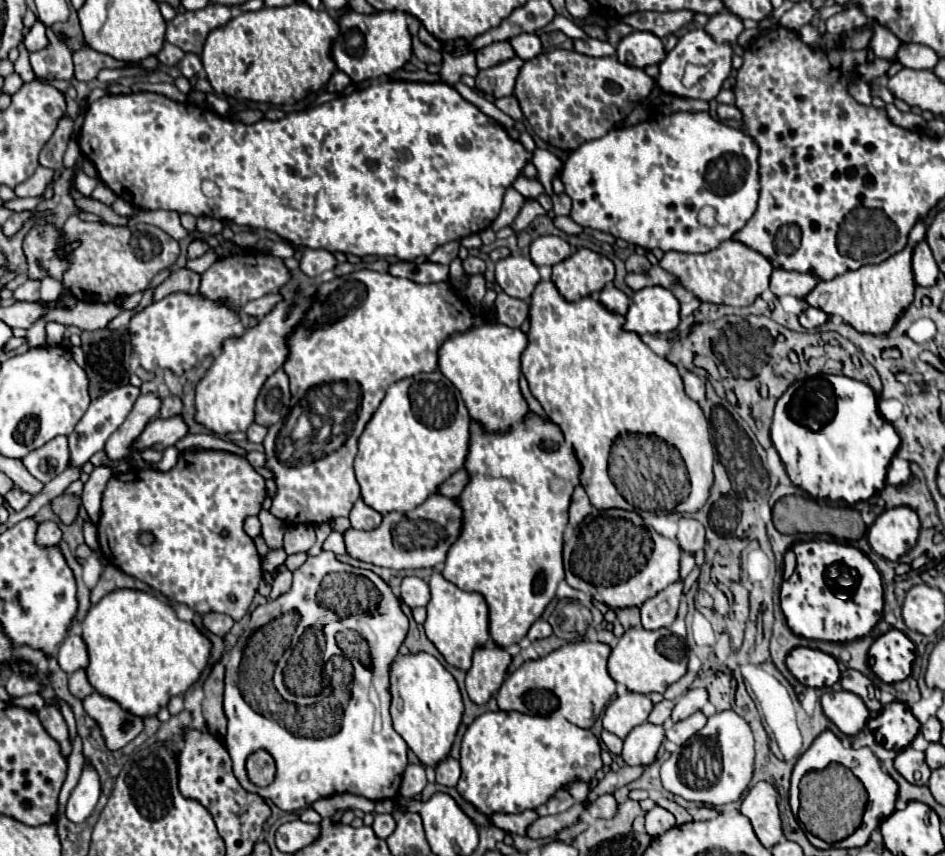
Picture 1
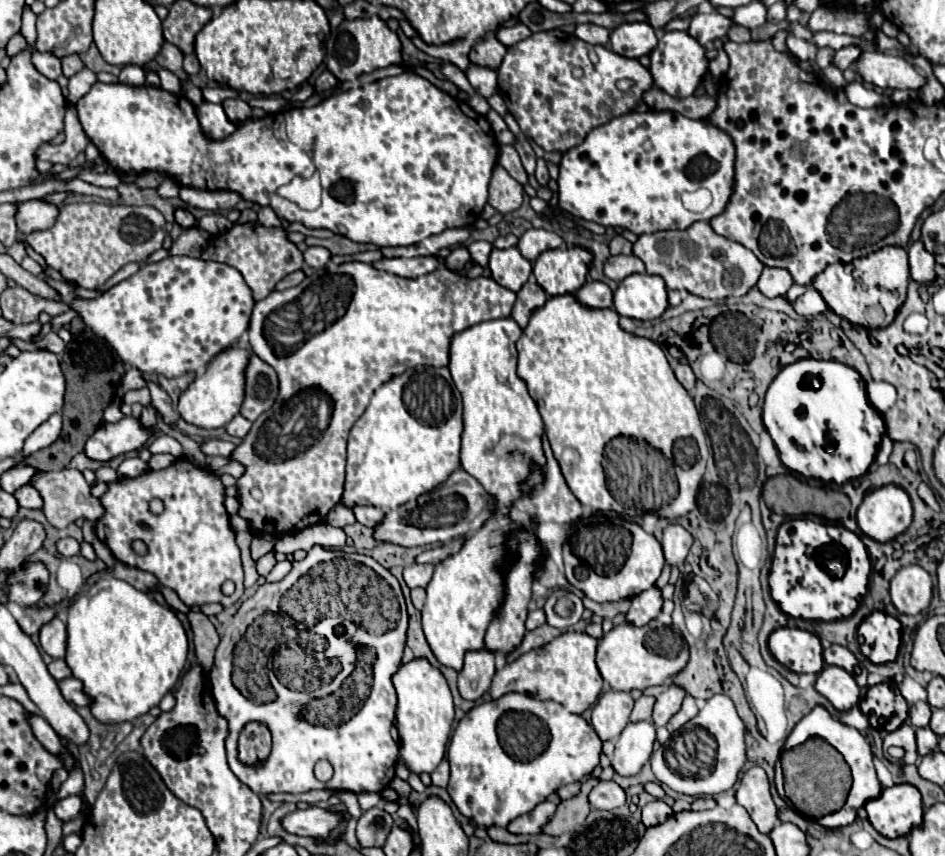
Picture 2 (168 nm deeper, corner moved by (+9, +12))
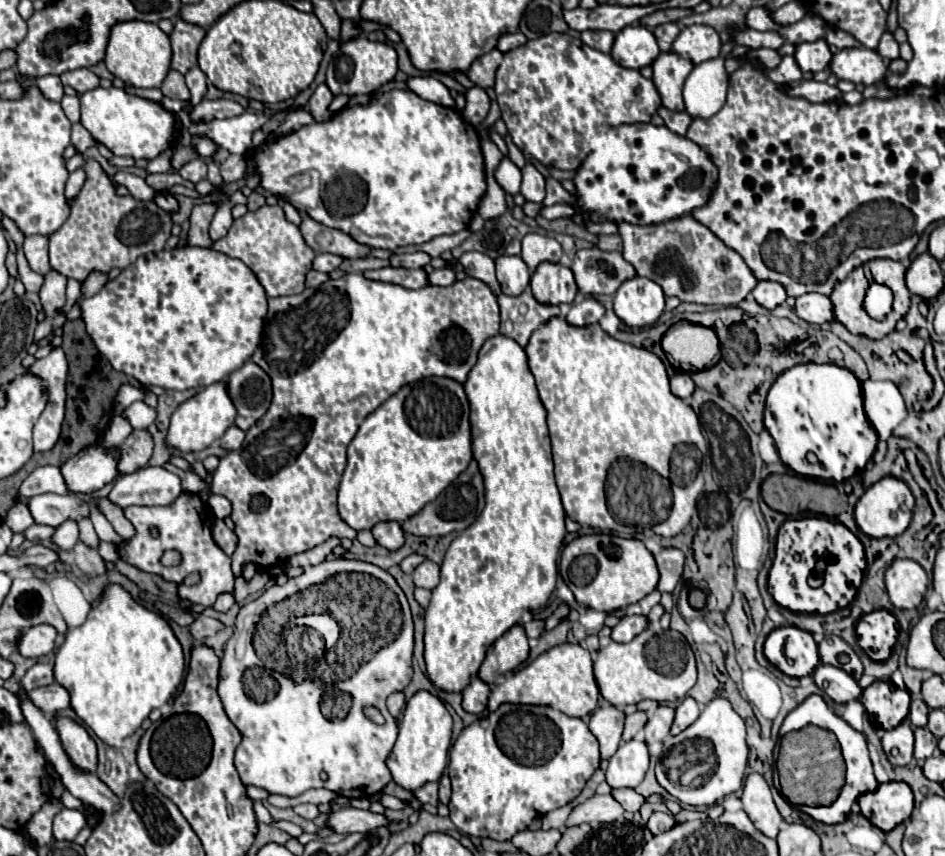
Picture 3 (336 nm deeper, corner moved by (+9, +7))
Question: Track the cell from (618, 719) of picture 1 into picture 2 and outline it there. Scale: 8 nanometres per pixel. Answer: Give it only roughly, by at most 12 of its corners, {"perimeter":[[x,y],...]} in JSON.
{"perimeter":[[606,690],[592,708],[602,740],[616,740],[630,720],[634,698]]}

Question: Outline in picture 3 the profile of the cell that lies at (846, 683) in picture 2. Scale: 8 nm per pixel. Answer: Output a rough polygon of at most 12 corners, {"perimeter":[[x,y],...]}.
{"perimeter":[[822,663],[816,685],[836,703],[862,695],[844,669]]}

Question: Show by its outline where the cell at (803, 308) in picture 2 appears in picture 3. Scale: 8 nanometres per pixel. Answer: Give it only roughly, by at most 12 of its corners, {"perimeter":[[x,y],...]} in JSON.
{"perimeter":[[820,293],[796,297],[794,311],[808,323],[834,319],[830,297]]}

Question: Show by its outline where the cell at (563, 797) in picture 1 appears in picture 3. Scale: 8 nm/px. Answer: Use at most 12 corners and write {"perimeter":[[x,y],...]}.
{"perimeter":[[592,795],[572,809],[566,827],[622,819],[612,795]]}

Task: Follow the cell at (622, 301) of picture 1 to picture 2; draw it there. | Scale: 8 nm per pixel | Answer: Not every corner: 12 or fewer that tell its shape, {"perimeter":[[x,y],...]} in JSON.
{"perimeter":[[598,280],[586,282],[576,296],[584,306],[610,308],[612,290]]}

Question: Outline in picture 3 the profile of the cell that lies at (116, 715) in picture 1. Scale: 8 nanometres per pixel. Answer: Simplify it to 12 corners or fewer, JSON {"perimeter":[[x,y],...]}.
{"perimeter":[[58,683],[36,687],[26,695],[42,713],[70,705]]}

